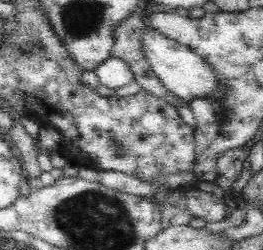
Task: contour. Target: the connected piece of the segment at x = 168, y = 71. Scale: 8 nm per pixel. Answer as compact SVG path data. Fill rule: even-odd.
M147 20L142 31L140 52L142 52L144 61L171 94L176 98L190 101L201 95L212 97L218 93L218 84L214 80L212 70L204 64L197 53L191 52L187 47L158 32Z

